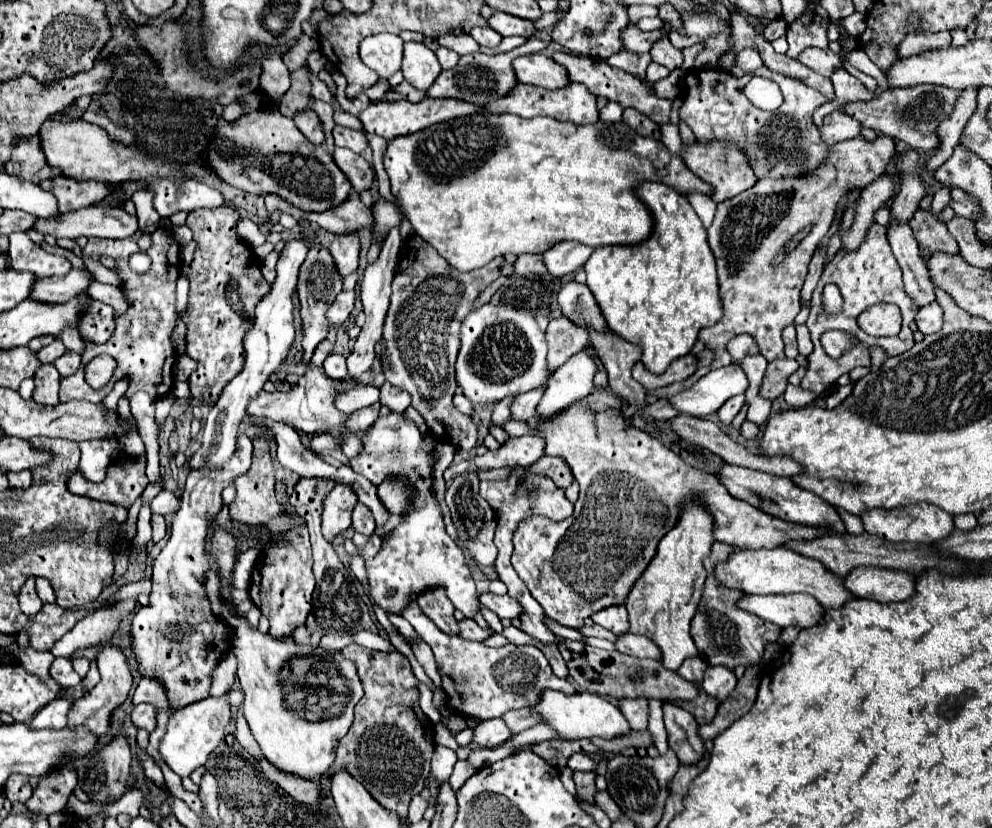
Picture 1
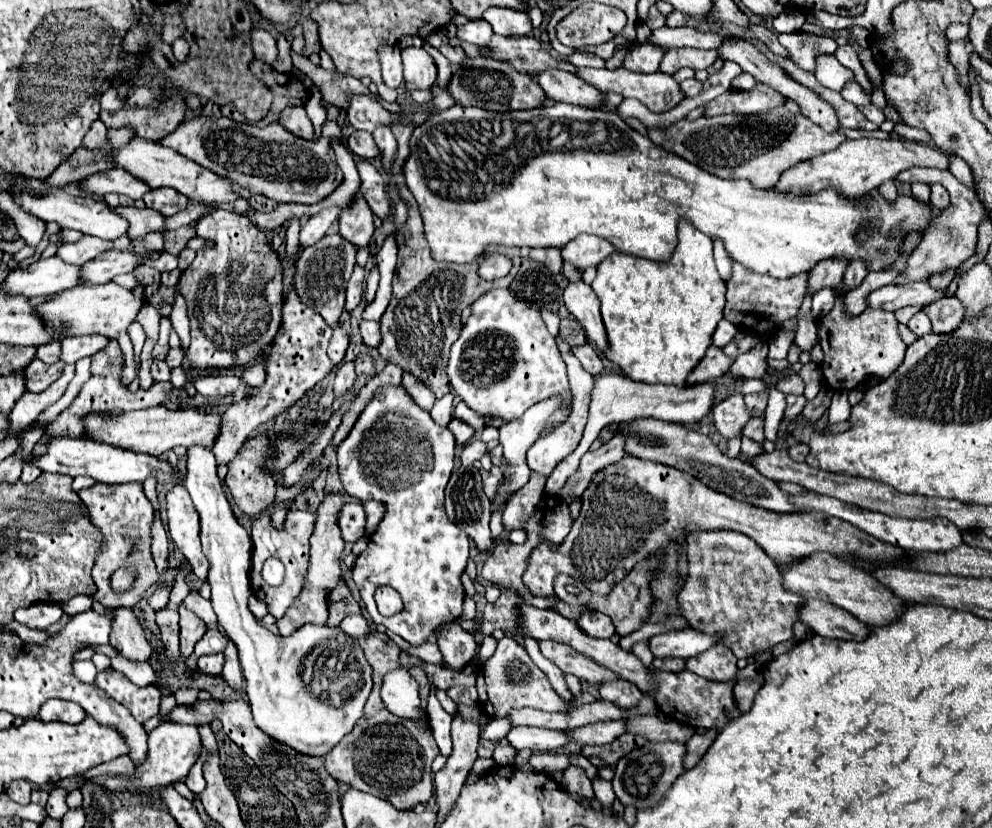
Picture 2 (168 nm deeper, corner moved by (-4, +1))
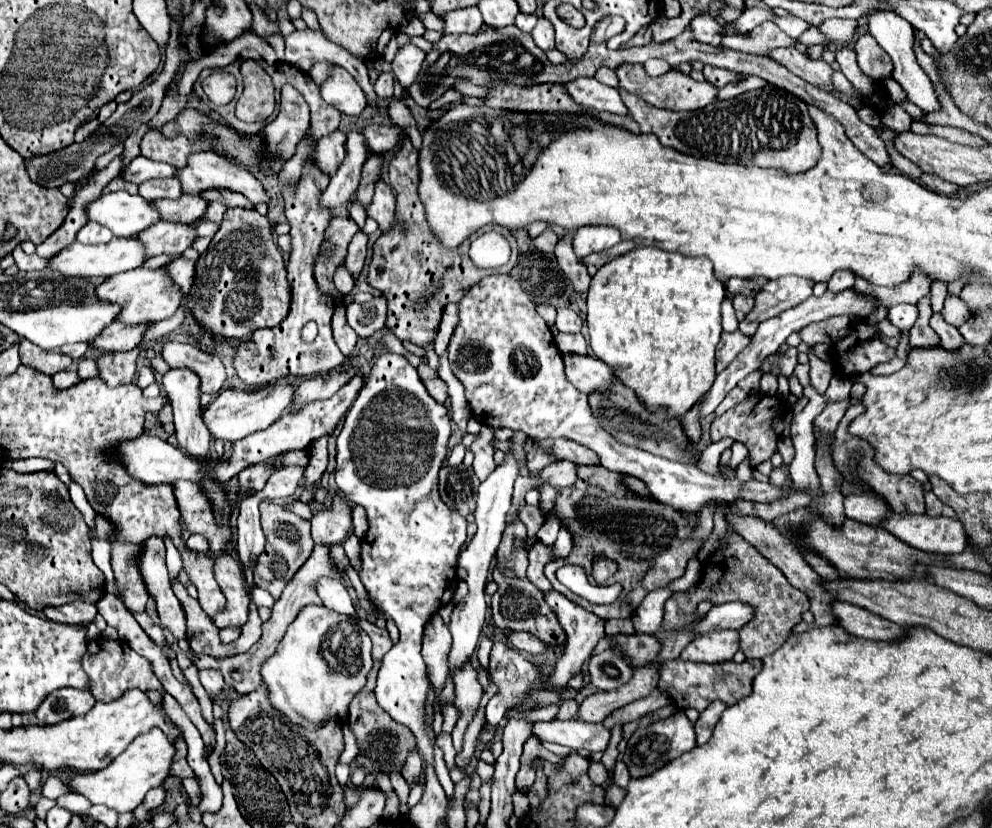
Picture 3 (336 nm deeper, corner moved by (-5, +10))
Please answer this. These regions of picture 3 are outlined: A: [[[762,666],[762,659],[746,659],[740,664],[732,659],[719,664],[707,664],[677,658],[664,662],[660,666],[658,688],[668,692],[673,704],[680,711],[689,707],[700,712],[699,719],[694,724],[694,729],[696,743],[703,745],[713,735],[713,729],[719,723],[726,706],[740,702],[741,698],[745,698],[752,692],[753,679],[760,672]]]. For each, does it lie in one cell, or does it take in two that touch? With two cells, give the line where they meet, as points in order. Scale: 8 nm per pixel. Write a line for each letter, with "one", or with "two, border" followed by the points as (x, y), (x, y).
A: two, border (726, 705), (722, 701), (714, 700), (700, 713)

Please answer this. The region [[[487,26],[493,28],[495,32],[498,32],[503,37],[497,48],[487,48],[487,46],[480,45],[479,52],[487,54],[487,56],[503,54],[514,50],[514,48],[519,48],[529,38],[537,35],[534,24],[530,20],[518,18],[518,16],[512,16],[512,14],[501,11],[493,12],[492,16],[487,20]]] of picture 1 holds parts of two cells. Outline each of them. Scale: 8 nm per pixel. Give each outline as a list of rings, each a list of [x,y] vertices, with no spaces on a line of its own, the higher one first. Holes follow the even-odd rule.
[[[494,11],[492,16],[487,20],[487,26],[493,28],[500,36],[520,36],[532,38],[536,36],[533,22],[512,14],[506,14],[501,11]]]
[[[505,36],[502,38],[503,40],[497,46],[497,48],[487,48],[487,46],[482,46],[479,48],[479,52],[482,54],[487,54],[487,56],[493,56],[495,54],[503,54],[509,52],[510,50],[514,50],[514,48],[519,48],[519,46],[523,46],[527,42],[529,38],[520,37],[520,36]]]

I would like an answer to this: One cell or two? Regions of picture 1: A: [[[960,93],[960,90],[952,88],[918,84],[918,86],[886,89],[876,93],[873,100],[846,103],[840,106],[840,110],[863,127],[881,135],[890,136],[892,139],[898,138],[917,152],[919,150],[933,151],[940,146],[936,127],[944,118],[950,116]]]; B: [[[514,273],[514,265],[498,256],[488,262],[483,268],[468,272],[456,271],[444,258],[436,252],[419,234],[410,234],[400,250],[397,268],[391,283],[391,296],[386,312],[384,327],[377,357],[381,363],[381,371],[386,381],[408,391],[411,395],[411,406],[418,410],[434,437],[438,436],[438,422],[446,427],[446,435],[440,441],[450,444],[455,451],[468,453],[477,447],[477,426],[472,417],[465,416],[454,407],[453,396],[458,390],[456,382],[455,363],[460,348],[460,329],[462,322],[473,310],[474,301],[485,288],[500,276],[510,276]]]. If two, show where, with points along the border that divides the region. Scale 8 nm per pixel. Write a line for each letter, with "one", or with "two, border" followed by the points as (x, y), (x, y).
A: one
B: one

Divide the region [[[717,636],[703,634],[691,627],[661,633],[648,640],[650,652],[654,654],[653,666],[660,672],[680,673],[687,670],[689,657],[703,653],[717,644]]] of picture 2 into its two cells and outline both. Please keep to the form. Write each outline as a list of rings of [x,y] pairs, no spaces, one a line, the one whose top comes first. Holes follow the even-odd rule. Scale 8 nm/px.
[[[688,627],[688,629],[681,631],[654,635],[648,640],[648,647],[650,652],[654,654],[654,658],[677,657],[688,659],[710,649],[717,644],[717,639],[717,636],[703,634]]]
[[[670,657],[669,659],[655,658],[653,660],[653,666],[660,672],[680,673],[680,671],[687,670],[686,664],[687,659],[677,657]]]

